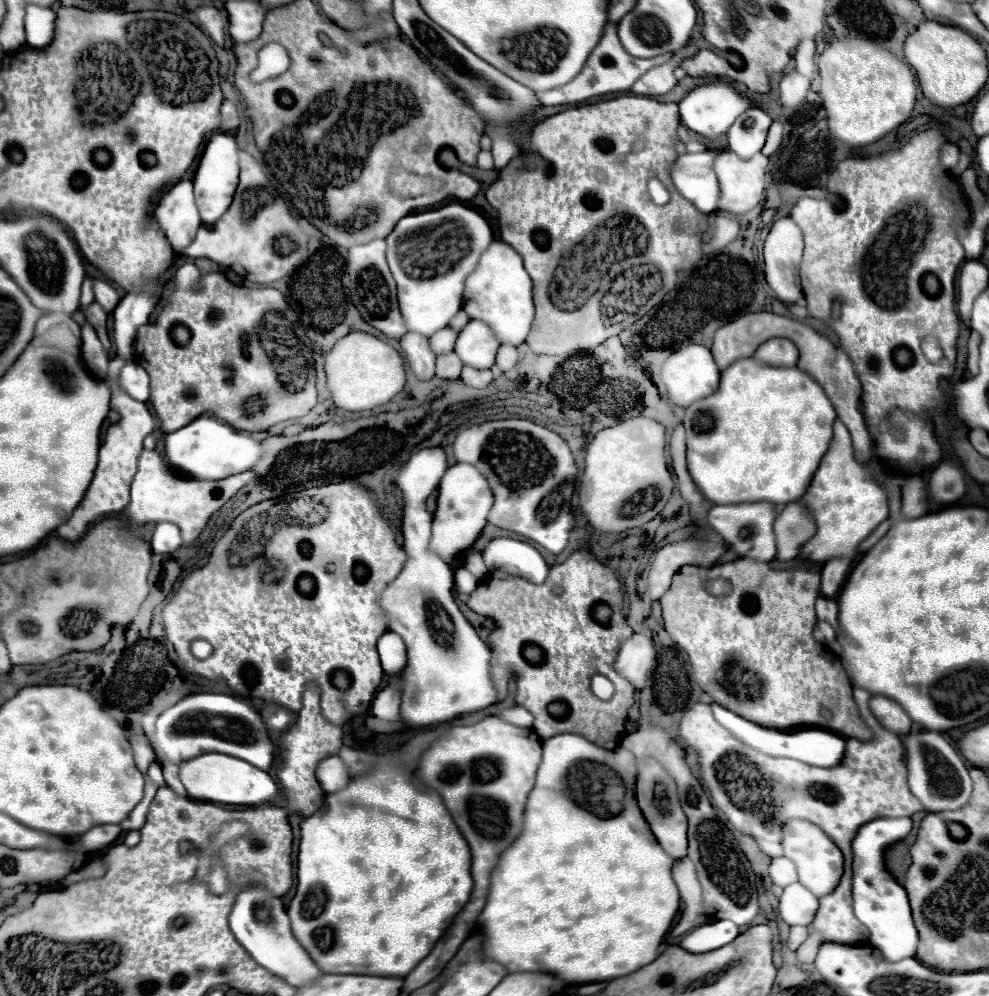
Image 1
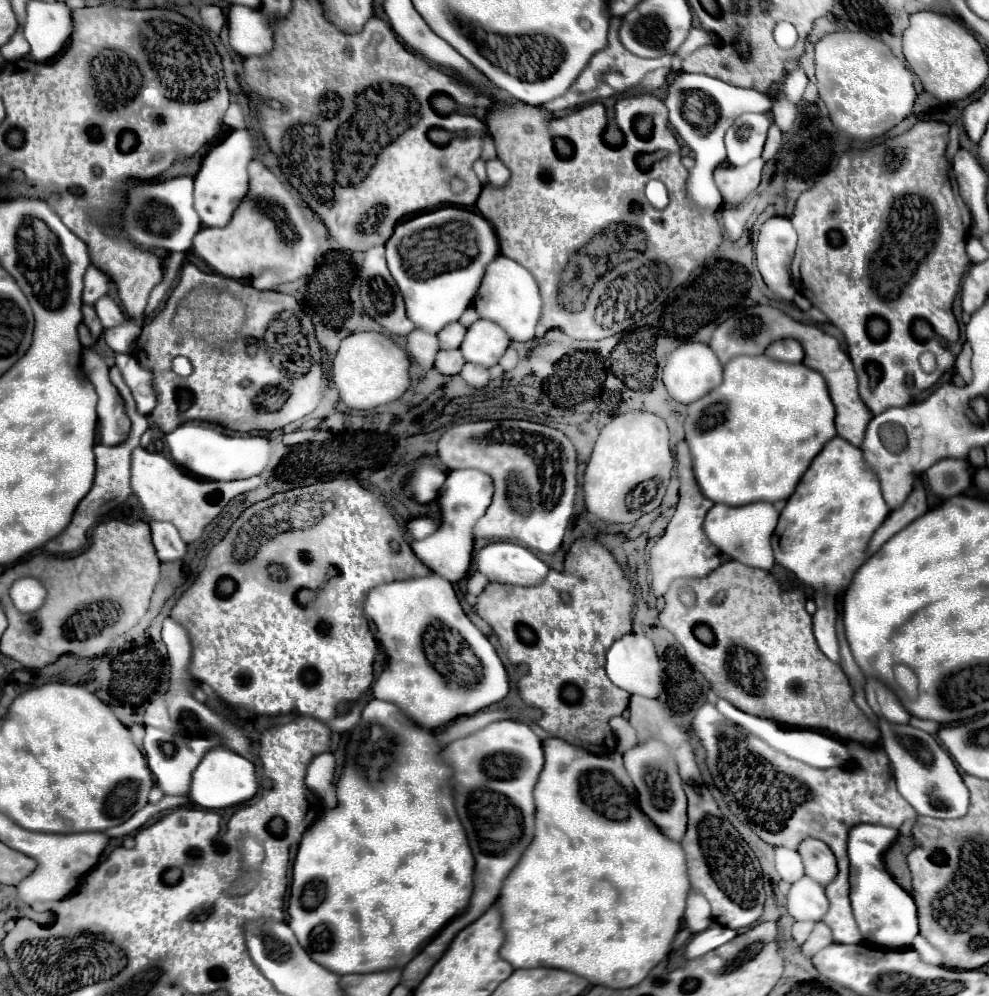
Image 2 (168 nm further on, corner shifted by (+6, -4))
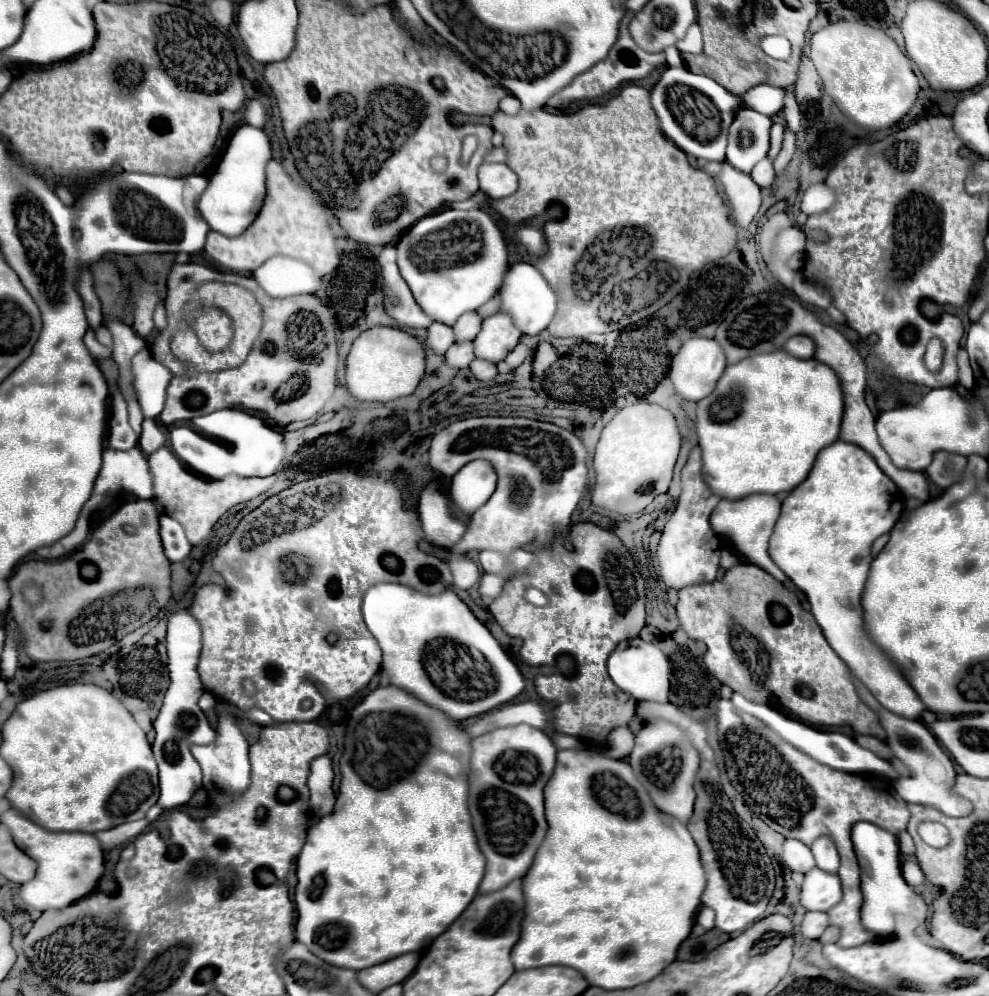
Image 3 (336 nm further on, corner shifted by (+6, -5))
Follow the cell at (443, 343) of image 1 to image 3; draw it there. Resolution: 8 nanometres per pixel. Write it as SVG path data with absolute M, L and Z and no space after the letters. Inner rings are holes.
M474 311L462 315L462 317L452 325L452 327L454 327L454 337L456 337L456 341L458 341L458 343L460 343L460 341L472 341L472 339L478 335L480 325L482 325L482 319L480 319Z

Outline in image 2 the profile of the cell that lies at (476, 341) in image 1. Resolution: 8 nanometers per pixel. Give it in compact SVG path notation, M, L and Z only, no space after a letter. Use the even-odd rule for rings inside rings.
M476 320L460 346L460 352L464 354L466 362L474 362L480 366L494 366L510 346L510 338L506 332L490 322L490 320Z

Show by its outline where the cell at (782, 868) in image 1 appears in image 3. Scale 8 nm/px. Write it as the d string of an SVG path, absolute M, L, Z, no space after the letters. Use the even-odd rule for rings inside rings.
M786 839L786 841L784 841L782 859L784 859L784 863L786 863L794 873L806 873L806 871L810 871L810 869L816 865L810 849L808 849L804 843L796 841L796 839Z

